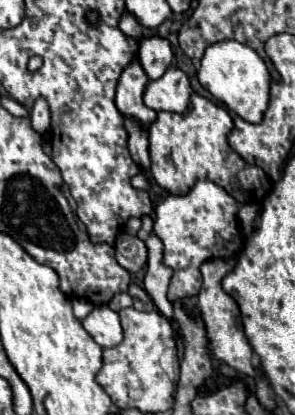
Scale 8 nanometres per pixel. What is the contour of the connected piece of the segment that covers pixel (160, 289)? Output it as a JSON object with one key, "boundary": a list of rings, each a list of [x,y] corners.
{"boundary":[[[150,233],[150,237],[146,239],[146,247],[148,247],[148,267],[146,267],[146,277],[144,277],[144,289],[156,303],[158,311],[166,315],[168,319],[172,319],[172,303],[166,297],[172,269],[166,267],[162,261],[164,245],[160,243],[160,237],[156,233]]]}

